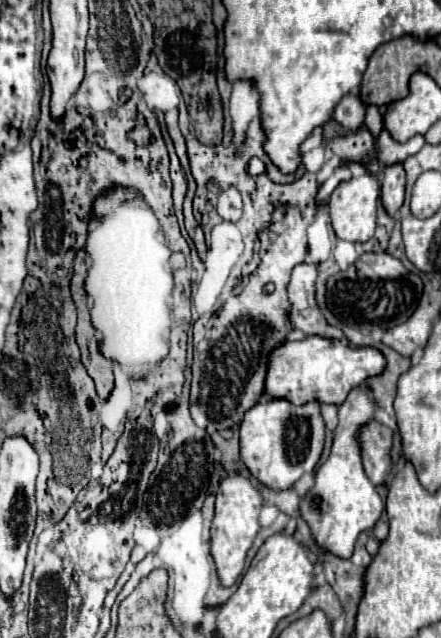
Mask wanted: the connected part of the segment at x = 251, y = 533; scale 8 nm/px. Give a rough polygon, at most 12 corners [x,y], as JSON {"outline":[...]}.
{"outline":[[242,474],[216,494],[212,556],[222,586],[244,570],[262,494]]}

